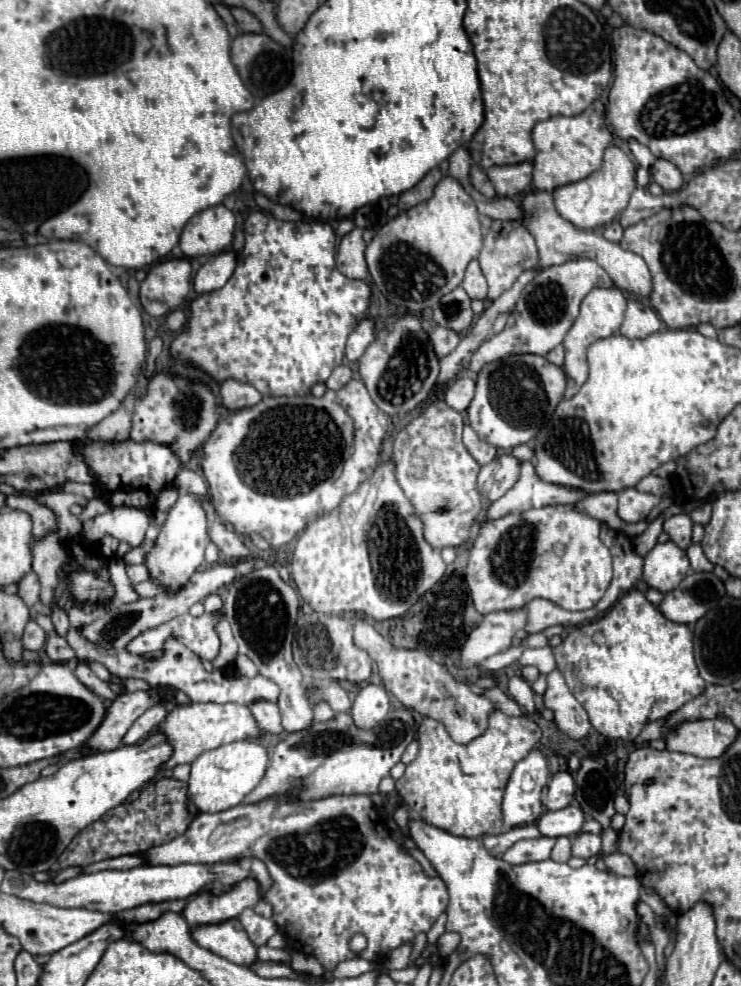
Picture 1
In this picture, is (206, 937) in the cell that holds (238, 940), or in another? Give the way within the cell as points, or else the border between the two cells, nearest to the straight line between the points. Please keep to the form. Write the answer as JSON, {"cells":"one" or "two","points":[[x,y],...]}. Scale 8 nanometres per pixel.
{"cells":"one","points":[[230,934]]}

